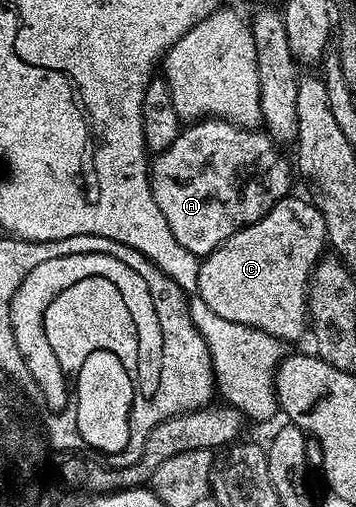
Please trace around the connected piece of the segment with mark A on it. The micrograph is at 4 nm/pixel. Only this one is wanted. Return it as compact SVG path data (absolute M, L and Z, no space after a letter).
M204 119L180 128L177 139L173 139L165 151L154 154L149 165L153 199L157 199L157 207L161 215L165 215L165 223L169 223L169 231L173 231L177 243L203 259L235 232L257 223L278 201L288 196L292 192L293 165L279 149L282 148L267 132L242 129L228 121Z

